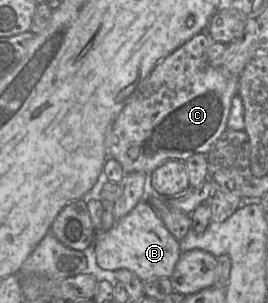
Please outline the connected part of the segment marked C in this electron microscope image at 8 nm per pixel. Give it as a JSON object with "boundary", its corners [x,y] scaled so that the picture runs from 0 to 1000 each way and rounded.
{"boundary":[[[769,102],[731,112],[590,205],[478,320],[396,459],[399,521],[433,525],[463,571],[541,568],[560,578],[556,571],[627,528],[694,531],[739,505],[769,512],[847,426],[862,333],[888,310],[892,254],[780,211],[772,165],[787,142]]]}

